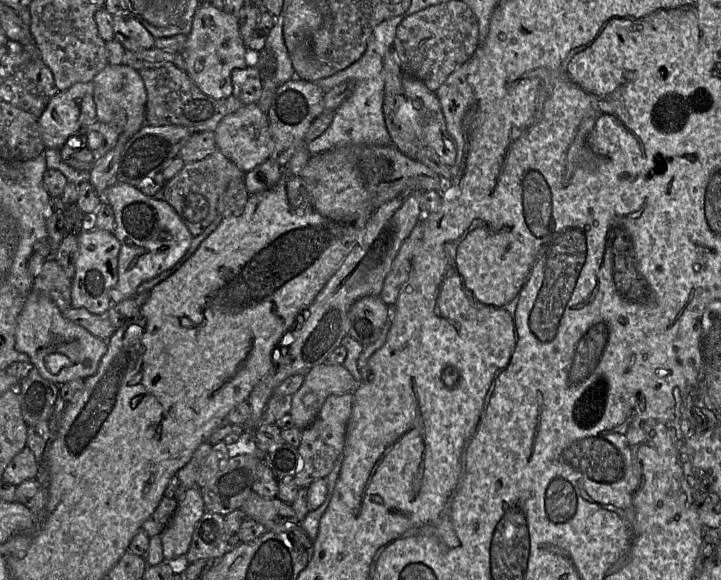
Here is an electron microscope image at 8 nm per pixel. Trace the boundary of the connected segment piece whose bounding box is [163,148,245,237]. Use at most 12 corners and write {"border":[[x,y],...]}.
{"border":[[217,148],[186,163],[164,200],[196,237],[245,173]]}

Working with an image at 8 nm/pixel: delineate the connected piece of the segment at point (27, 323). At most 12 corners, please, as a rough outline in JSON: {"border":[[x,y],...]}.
{"border":[[32,291],[16,351],[57,385],[94,375],[107,341]]}

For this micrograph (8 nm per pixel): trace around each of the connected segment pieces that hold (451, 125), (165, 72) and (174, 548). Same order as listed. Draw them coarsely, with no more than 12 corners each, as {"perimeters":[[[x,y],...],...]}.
{"perimeters":[[[471,59],[435,92],[456,146],[453,183],[464,154],[463,118],[473,102]],[[174,64],[139,73],[145,121],[214,132],[243,106],[204,94]],[[197,487],[186,490],[161,534],[167,562],[185,560],[206,512]]]}

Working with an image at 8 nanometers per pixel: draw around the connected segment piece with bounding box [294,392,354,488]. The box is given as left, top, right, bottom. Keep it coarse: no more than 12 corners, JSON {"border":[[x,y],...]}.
{"border":[[353,392],[330,395],[301,430],[294,477],[327,477],[345,444]]}

